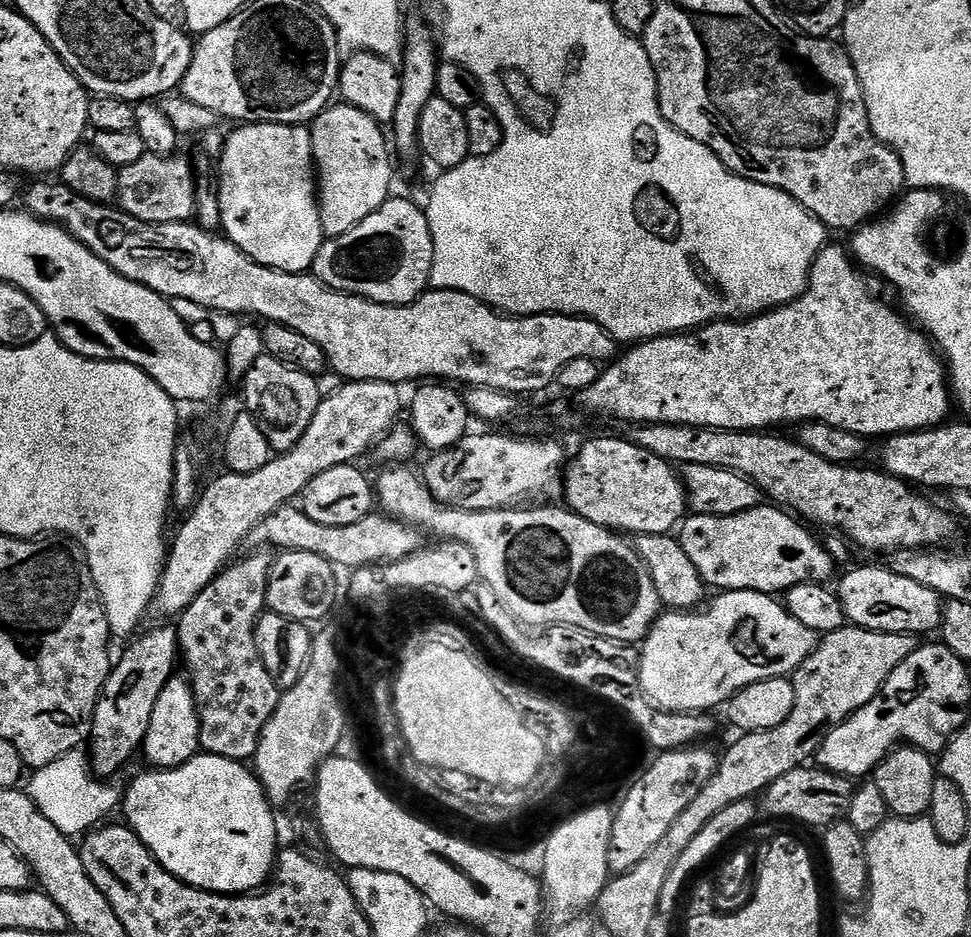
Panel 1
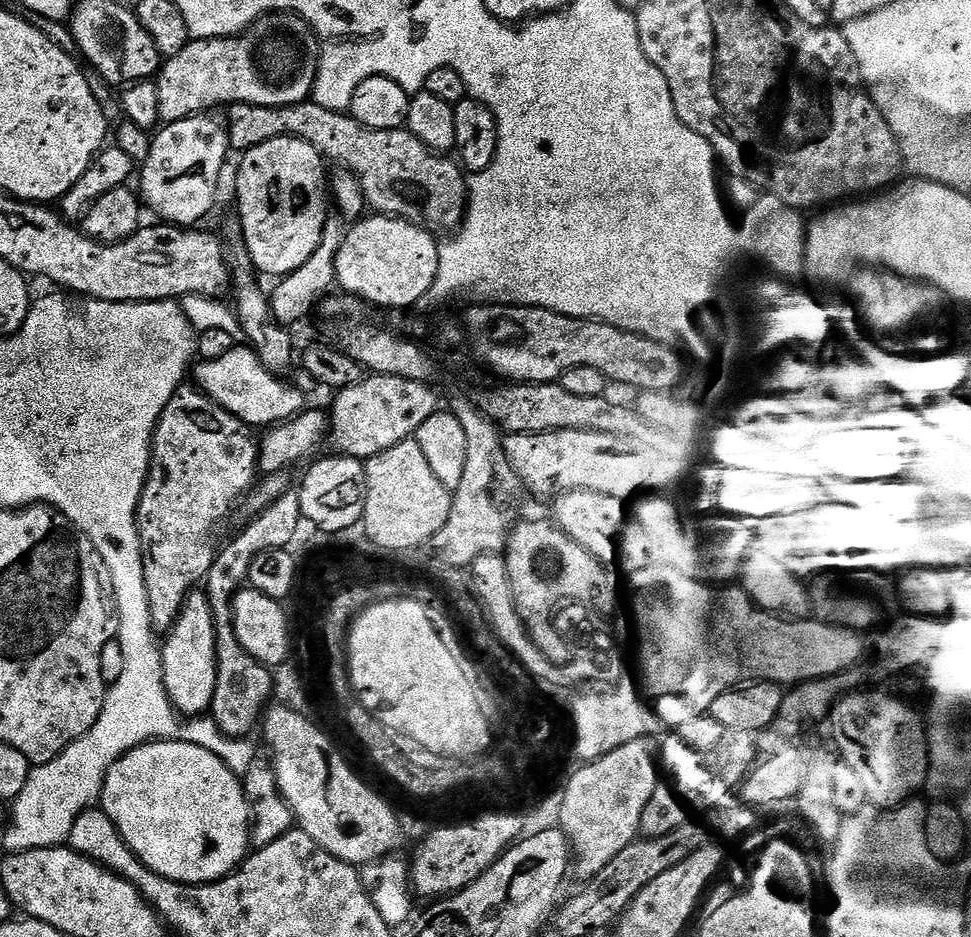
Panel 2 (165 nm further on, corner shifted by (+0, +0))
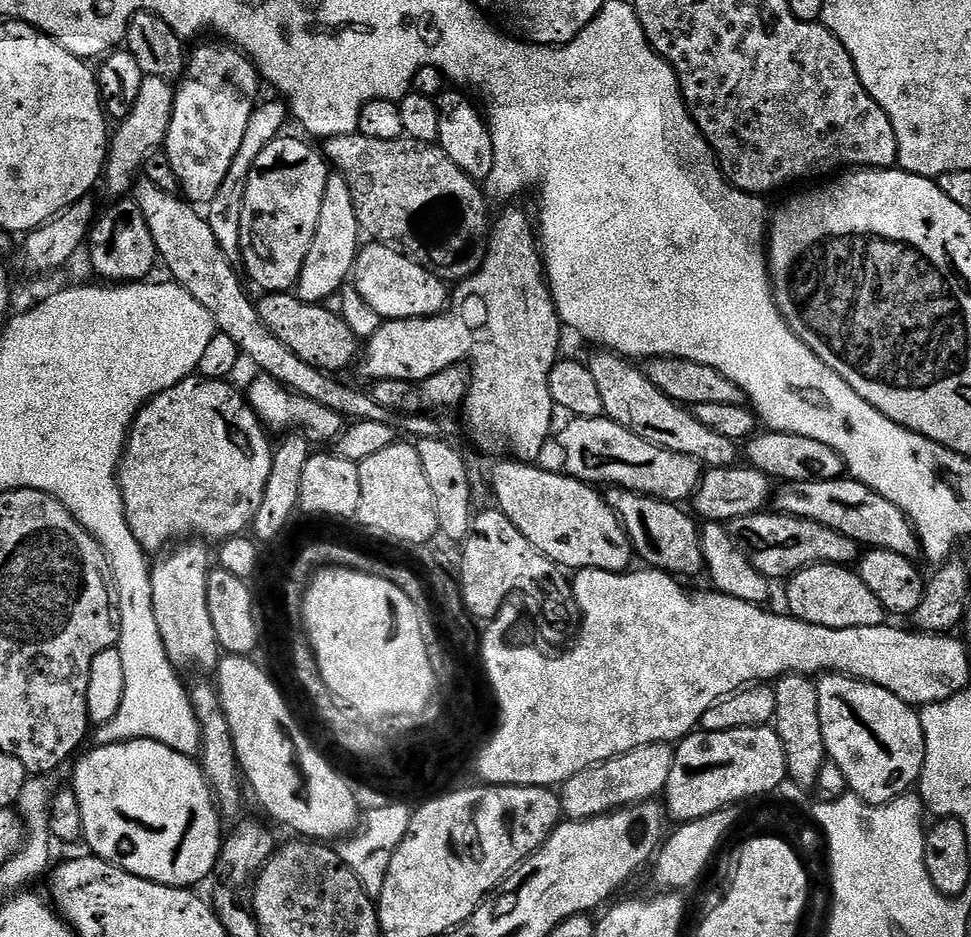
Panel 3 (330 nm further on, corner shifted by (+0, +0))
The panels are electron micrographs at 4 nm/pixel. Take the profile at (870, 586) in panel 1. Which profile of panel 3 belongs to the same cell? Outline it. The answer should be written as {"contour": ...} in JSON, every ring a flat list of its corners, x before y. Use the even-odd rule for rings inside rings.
{"contour":[[812,564,795,572,787,584,787,611,807,624,827,628,861,628,885,623,886,613,882,602,874,598,870,586,862,582,859,571,851,567,843,564]]}

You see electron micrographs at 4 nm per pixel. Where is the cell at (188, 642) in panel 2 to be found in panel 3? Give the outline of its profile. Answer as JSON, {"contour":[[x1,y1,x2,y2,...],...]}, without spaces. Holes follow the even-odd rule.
{"contour":[[192,542,176,546,181,548,173,547,163,557,165,560,151,569,154,618,158,622,158,634,162,634,166,654,173,664,212,670,222,659,222,649,214,634,214,621,210,619,210,602,206,602,210,571,208,552,200,544,188,543]]}

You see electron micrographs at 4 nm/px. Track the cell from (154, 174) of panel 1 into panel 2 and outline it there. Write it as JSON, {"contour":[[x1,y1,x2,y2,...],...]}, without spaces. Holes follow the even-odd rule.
{"contour":[[197,114,188,116,173,124,164,124,152,136,150,154,143,160,138,168,140,188,138,195,143,207,161,216,161,221,172,226,196,226,200,219,216,204,216,187,220,184,220,175,224,172,224,159,230,156,227,131,212,114]]}

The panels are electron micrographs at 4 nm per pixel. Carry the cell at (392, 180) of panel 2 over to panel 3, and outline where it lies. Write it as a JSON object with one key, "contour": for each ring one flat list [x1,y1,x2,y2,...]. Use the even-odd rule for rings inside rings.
{"contour":[[359,134,329,136,326,144,331,167,344,176,350,186,350,198,354,198,361,233,368,235,369,232,373,241,403,250,445,282,459,282,473,275,473,265,464,263,472,252,481,251,489,235,488,204,480,193,481,185,458,170,439,146,407,138,382,142,382,138,366,138]]}

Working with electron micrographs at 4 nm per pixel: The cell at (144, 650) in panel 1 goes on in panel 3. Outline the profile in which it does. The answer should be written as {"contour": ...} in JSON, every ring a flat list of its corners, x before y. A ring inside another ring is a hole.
{"contour":[[193,374,187,376,182,382,178,382,170,390,166,390,148,401,136,415,136,421,132,423,131,431,128,434,128,442,124,445,124,455,120,458,118,479,120,497,126,510,126,522,130,526,130,534,134,534,134,538,138,538,145,553,153,554,152,552,160,551,163,553,173,542,191,537,188,536,191,532,197,532,200,536,209,536,210,539,216,540,215,542,223,542,232,536,247,533,251,529,252,519,258,514,258,506,262,506,262,494,266,494,266,478,270,478,274,444,273,441,268,441,269,433,256,417,256,412,249,404,247,395,241,389,239,392,238,389,231,388,230,385,228,380,208,380,202,375]]}

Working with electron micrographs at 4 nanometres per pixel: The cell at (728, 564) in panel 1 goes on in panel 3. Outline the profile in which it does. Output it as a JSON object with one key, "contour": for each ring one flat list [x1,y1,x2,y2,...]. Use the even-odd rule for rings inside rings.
{"contour":[[612,486,603,493,604,500,612,507,614,514,628,531,635,555,661,572,677,578,696,576,705,571,704,555,700,545,700,528,691,515,683,512,683,507,667,500,655,500,653,496,642,496,628,492,619,486]]}

